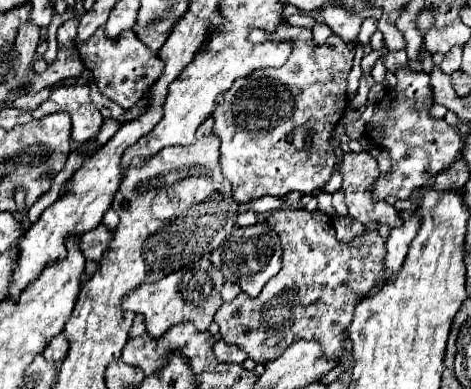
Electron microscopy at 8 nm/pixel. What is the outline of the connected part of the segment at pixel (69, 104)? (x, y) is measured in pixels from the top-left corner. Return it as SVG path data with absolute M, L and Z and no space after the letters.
M64 85L52 91L52 95L32 113L34 119L42 119L48 113L66 111L72 119L72 141L86 143L94 139L102 125L102 115L90 99L88 85Z

